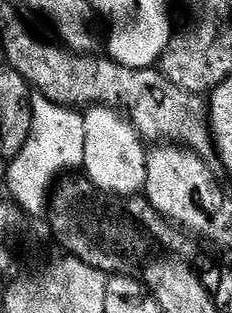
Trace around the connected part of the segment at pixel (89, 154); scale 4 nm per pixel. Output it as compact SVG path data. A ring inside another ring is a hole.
M93 106L84 113L84 175L102 193L114 192L120 198L136 196L144 189L147 178L146 145L128 116L108 106Z

